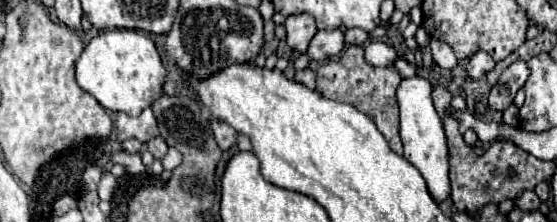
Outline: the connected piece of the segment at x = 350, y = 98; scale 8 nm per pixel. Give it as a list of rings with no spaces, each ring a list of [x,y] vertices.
[[[361,46],[345,48],[341,52],[341,56],[323,62],[317,70],[317,92],[323,98],[353,104],[357,110],[371,116],[375,120],[379,132],[389,142],[391,150],[397,152],[397,154],[403,154],[401,140],[399,140],[399,106],[397,106],[397,98],[395,98],[399,82],[401,82],[401,78],[399,78],[397,68],[393,68],[393,66],[391,68],[369,66],[363,58],[363,48]]]

